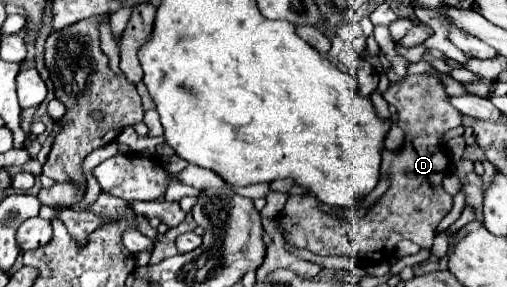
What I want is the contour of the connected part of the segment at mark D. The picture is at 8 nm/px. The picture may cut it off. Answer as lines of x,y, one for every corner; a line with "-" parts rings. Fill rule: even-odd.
433,74
405,76
399,82
389,84
383,98
399,110
397,126
405,132
401,150
383,150
381,174
391,174
391,188
361,222
341,222
339,218
319,210
319,202
311,194
289,198
275,222
281,228
285,242
293,248
305,248
319,256
373,252
373,260
387,260
393,256
395,244
403,238
413,240
421,248
431,248
439,222
453,206
453,198
443,190
443,178
445,172
449,172
449,158
445,148
441,148
441,136
449,128
461,124
461,114
447,102
449,96
445,94
439,78

